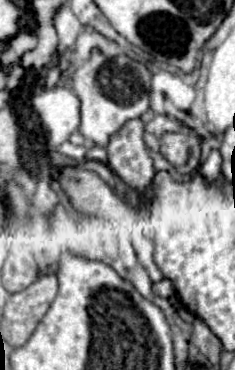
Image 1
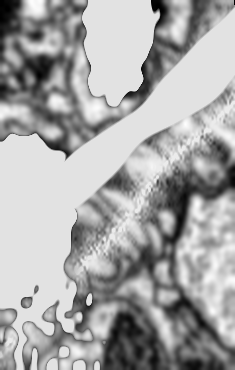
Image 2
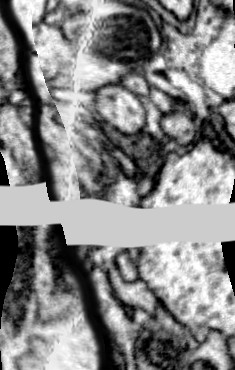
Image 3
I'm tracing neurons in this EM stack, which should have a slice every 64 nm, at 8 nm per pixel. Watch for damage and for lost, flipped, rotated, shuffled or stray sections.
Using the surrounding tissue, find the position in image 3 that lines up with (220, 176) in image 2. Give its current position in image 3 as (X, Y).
(190, 126)

